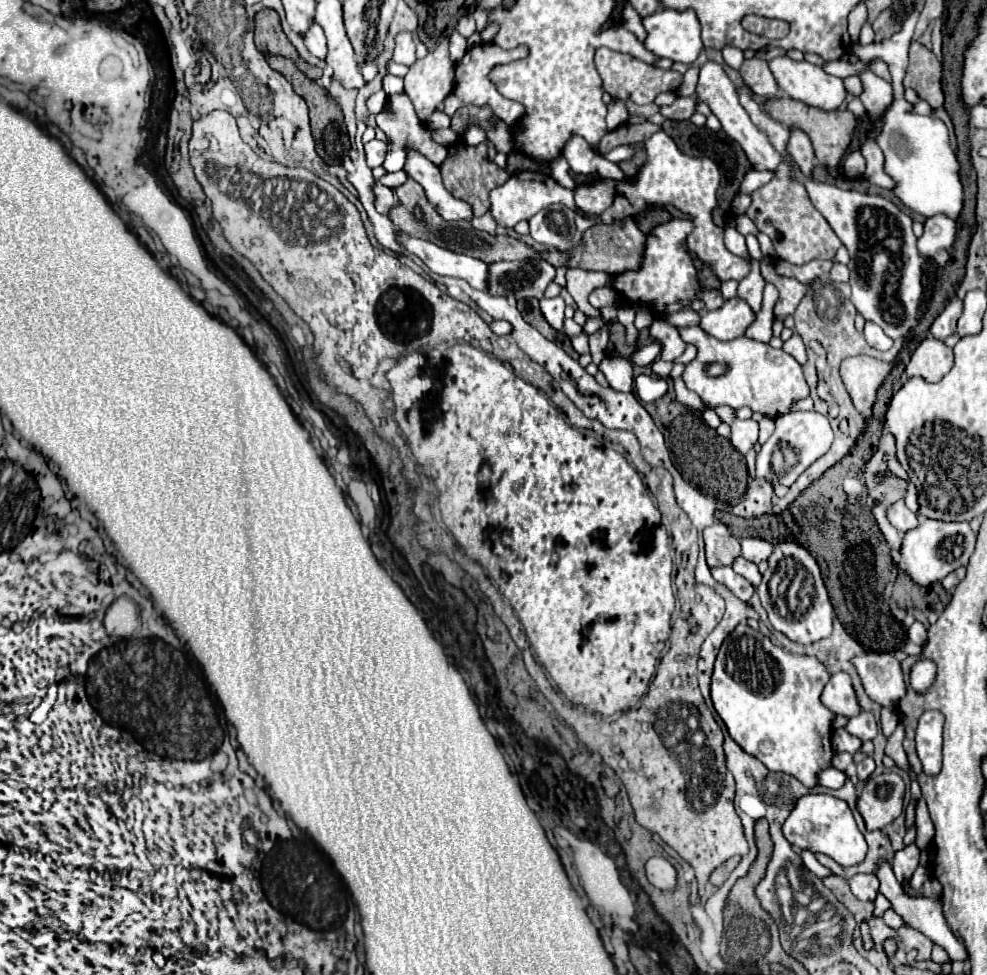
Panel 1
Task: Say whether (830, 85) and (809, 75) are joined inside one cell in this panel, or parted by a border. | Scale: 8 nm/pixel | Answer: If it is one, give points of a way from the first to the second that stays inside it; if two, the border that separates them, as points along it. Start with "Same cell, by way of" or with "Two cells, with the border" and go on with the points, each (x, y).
Same cell, by way of (820, 83)

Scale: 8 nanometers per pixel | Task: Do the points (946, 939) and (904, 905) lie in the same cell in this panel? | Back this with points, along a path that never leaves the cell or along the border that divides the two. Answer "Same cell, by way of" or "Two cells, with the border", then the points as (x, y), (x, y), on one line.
Same cell, by way of (924, 919)

